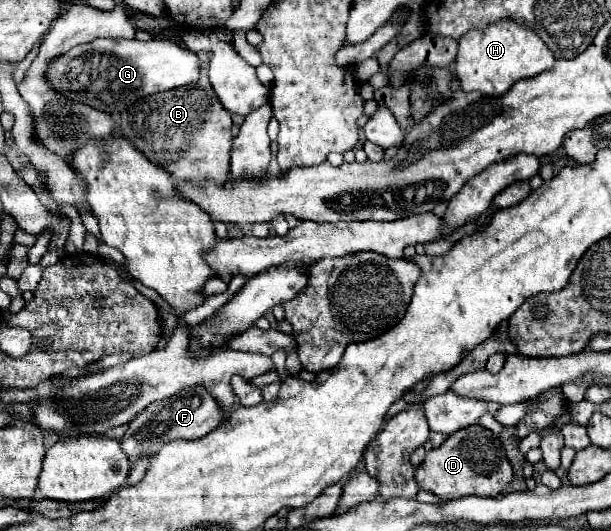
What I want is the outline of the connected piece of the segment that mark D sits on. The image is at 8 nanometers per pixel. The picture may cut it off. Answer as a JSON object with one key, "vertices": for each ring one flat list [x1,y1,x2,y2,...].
{"vertices":[[471,425,451,433,441,447,427,453,425,461,415,471,419,489,437,495,441,501,453,501,469,495,497,497,505,491,511,479,511,463,507,461,501,441,489,429,483,429,479,425]]}

